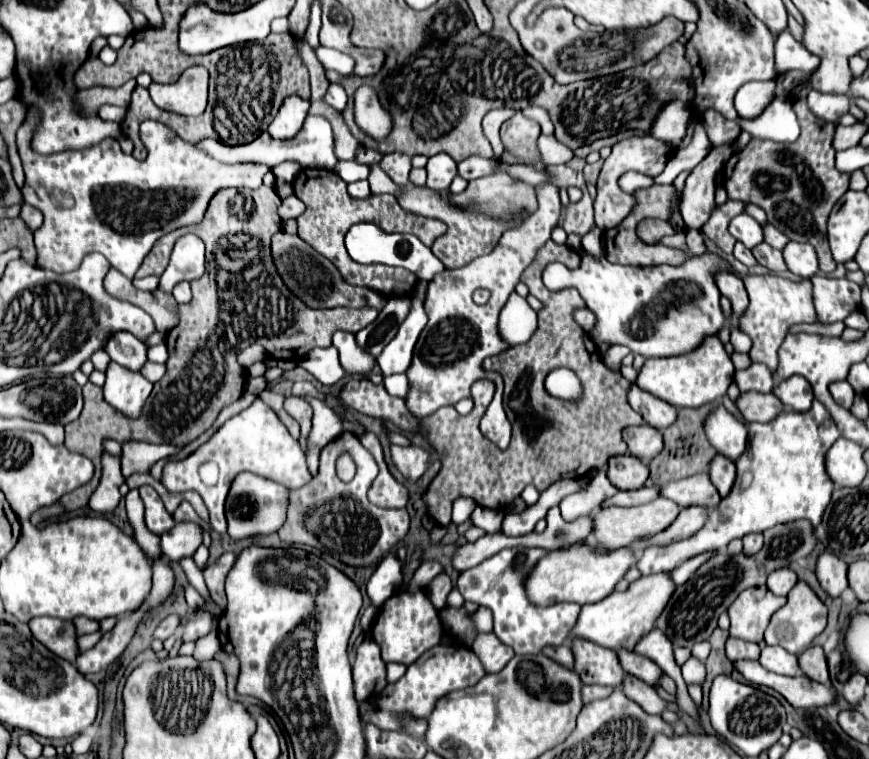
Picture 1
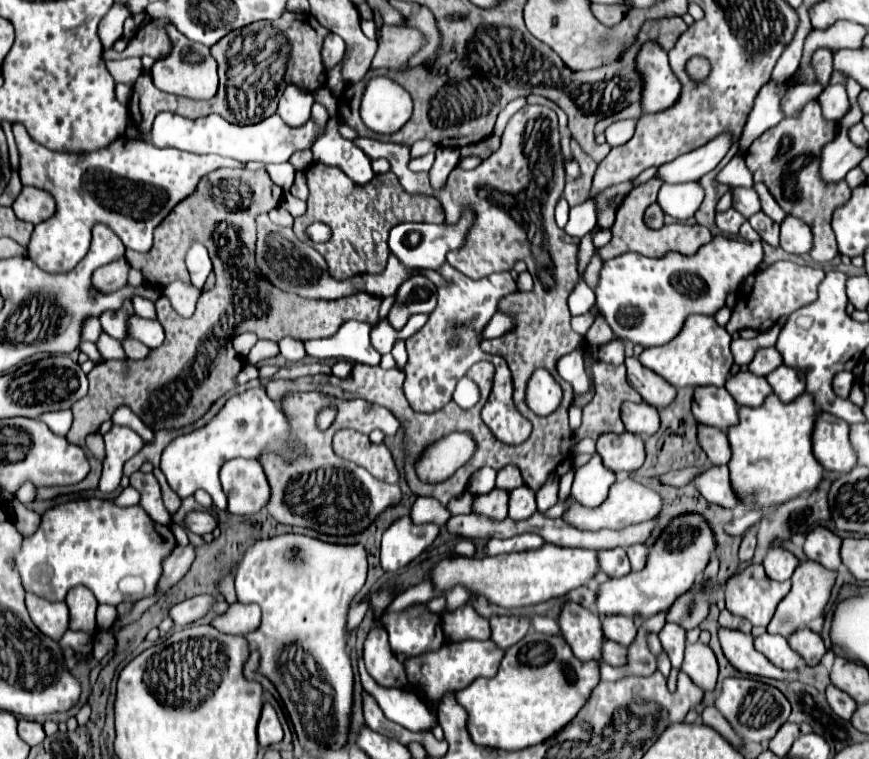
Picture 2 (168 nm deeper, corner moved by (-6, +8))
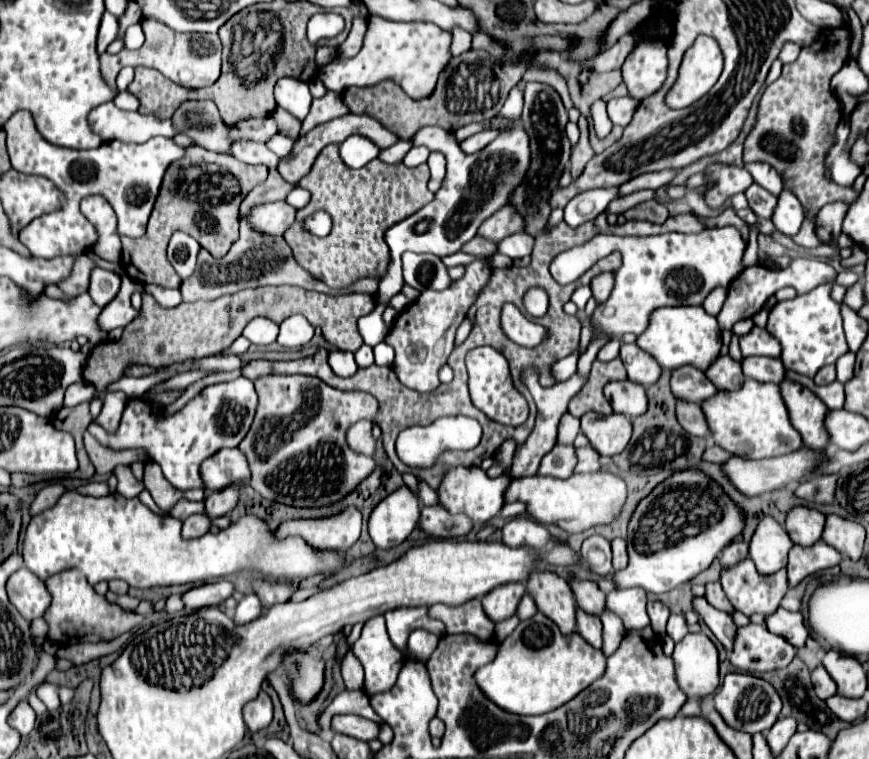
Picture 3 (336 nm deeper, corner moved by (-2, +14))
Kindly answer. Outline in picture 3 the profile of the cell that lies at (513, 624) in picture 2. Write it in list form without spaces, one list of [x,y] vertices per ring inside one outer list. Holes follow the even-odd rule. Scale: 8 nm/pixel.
[[[506,584],[506,588],[494,588],[490,596],[482,598],[484,612],[494,620],[500,622],[512,614],[516,614],[516,606],[526,592],[526,584]]]

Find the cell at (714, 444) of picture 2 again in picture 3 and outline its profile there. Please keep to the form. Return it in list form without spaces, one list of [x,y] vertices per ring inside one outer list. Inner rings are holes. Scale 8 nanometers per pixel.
[[[676,400],[676,416],[686,432],[694,436],[710,438],[710,430],[708,430],[704,412],[698,404],[686,404],[686,400]]]

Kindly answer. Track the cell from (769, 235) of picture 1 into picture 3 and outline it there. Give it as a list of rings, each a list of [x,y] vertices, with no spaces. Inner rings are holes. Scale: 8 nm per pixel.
[[[756,162],[756,164],[746,164],[746,170],[754,176],[754,182],[764,186],[768,192],[772,192],[774,196],[780,194],[782,176],[778,176],[776,168],[770,168],[770,164],[766,162]]]

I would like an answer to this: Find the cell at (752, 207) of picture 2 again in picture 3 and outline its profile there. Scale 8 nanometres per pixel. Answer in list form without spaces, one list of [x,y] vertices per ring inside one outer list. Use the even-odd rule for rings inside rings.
[[[710,164],[704,170],[704,184],[708,190],[704,192],[706,204],[710,208],[722,208],[722,202],[732,198],[738,192],[744,192],[752,184],[750,172],[746,172],[744,166],[734,164]]]

